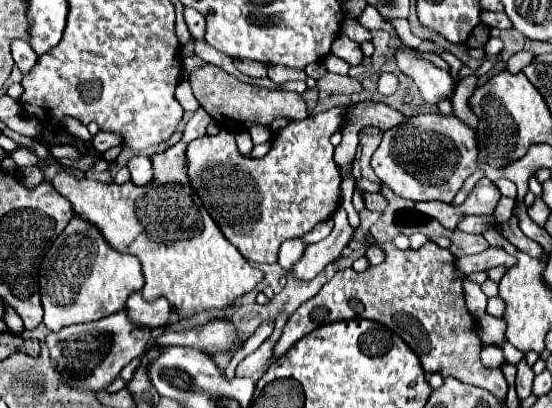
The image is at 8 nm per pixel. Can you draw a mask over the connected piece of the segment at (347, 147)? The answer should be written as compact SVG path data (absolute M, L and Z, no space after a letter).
M358 101L346 107L346 117L340 127L342 143L334 151L334 159L342 171L342 175L350 169L359 145L358 134L364 127L380 127L380 131L388 131L390 127L396 127L406 119L400 111L392 109L386 103L380 101Z

